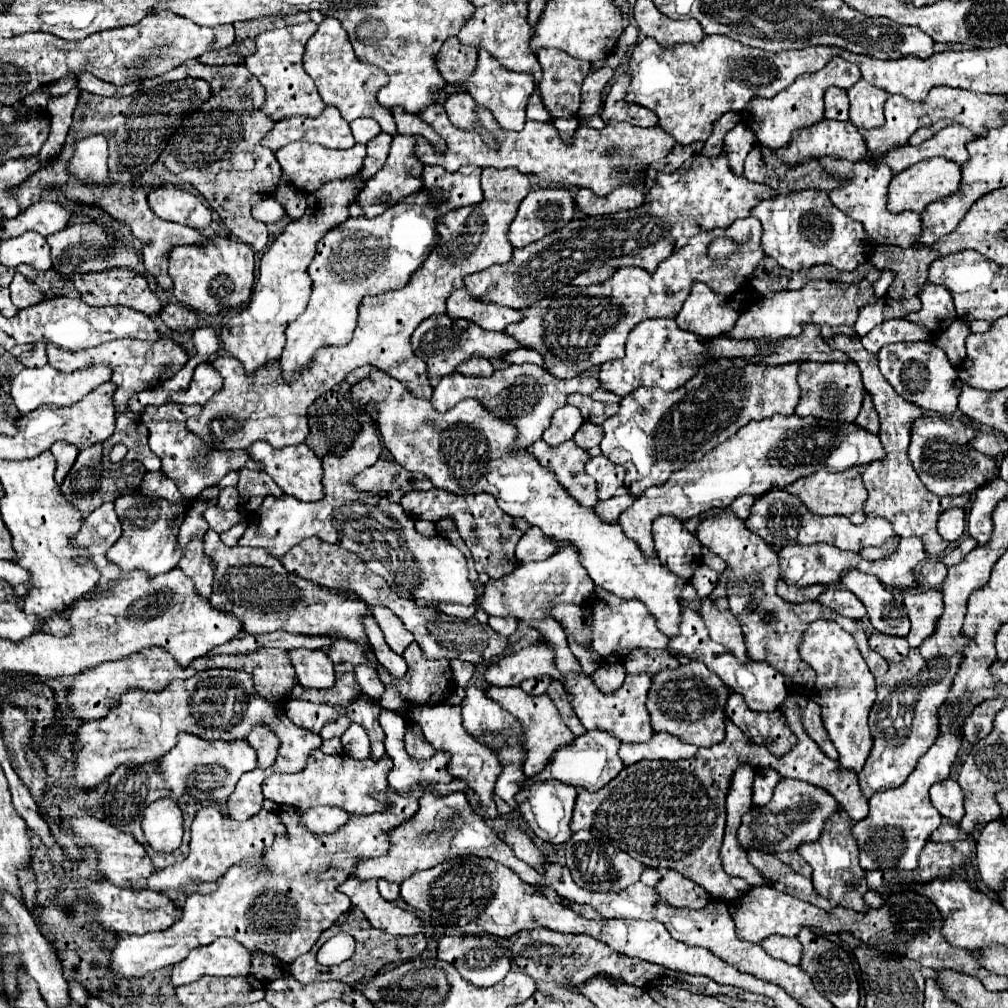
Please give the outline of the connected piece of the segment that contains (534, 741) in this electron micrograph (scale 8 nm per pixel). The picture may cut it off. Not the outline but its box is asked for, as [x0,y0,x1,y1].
[485,687,575,779]

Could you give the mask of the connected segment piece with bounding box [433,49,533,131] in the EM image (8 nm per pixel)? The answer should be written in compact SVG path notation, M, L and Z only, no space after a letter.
M483 49L477 55L477 67L473 71L473 75L459 83L459 85L445 85L441 91L433 93L433 101L435 103L445 103L445 99L453 93L467 93L475 99L477 105L483 105L485 109L489 109L495 117L495 121L499 123L501 129L513 129L513 131L521 131L525 125L525 107L527 101L533 93L533 77L529 77L527 73L513 73L513 71L505 71L503 65L499 65L499 61L495 57L489 57L489 53L485 53Z

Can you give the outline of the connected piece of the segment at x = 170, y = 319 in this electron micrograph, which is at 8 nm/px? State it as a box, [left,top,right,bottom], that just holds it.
[159,303,199,333]

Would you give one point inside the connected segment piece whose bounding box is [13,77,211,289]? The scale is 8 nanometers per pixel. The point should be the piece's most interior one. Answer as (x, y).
(137, 127)

